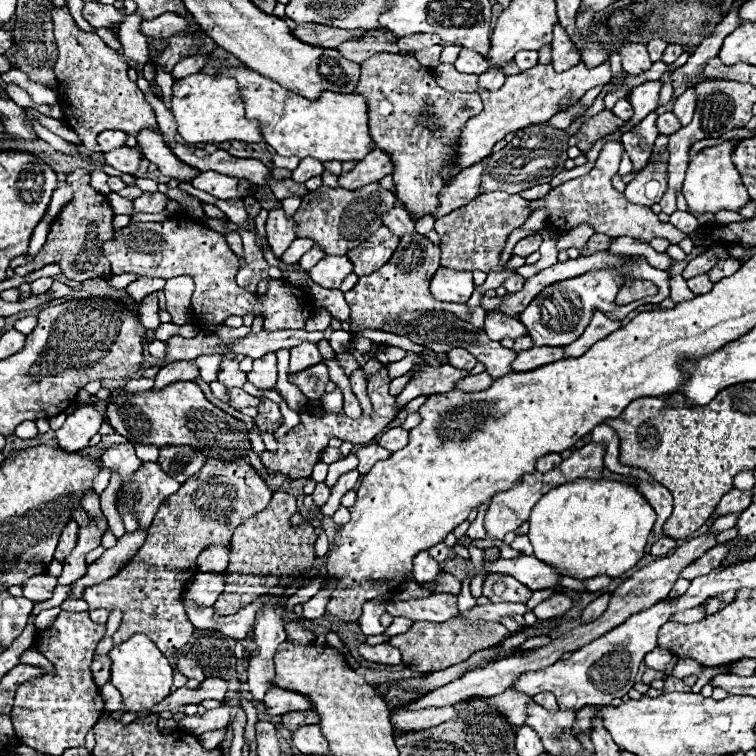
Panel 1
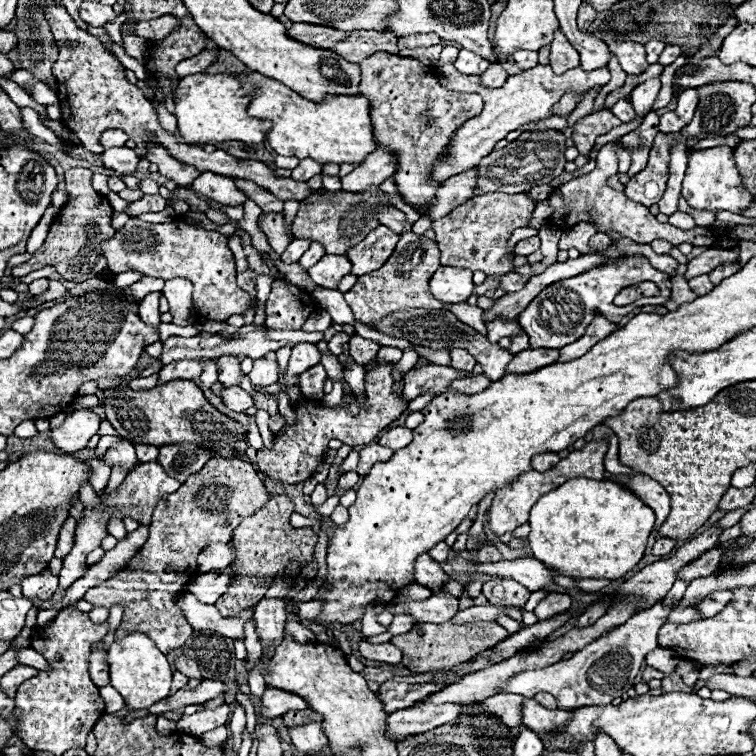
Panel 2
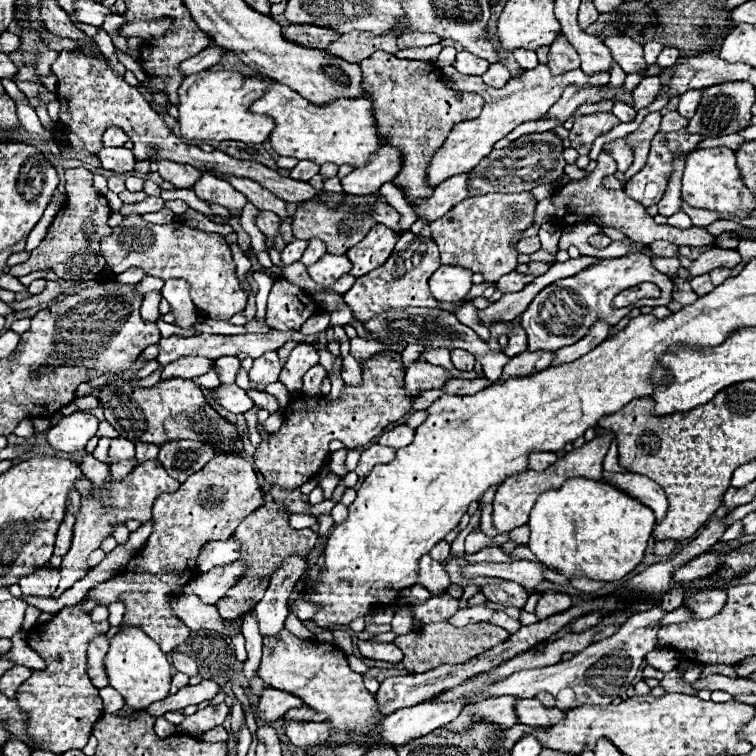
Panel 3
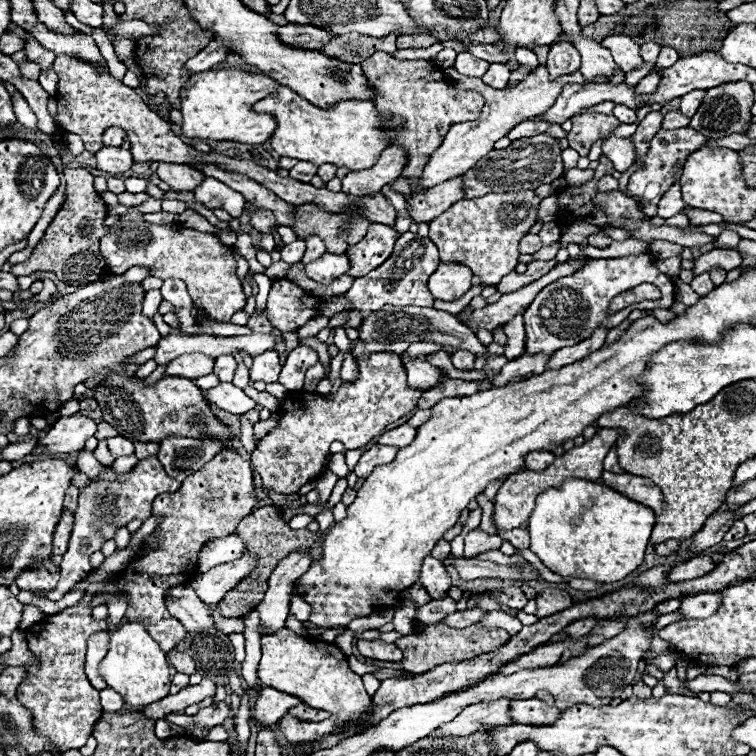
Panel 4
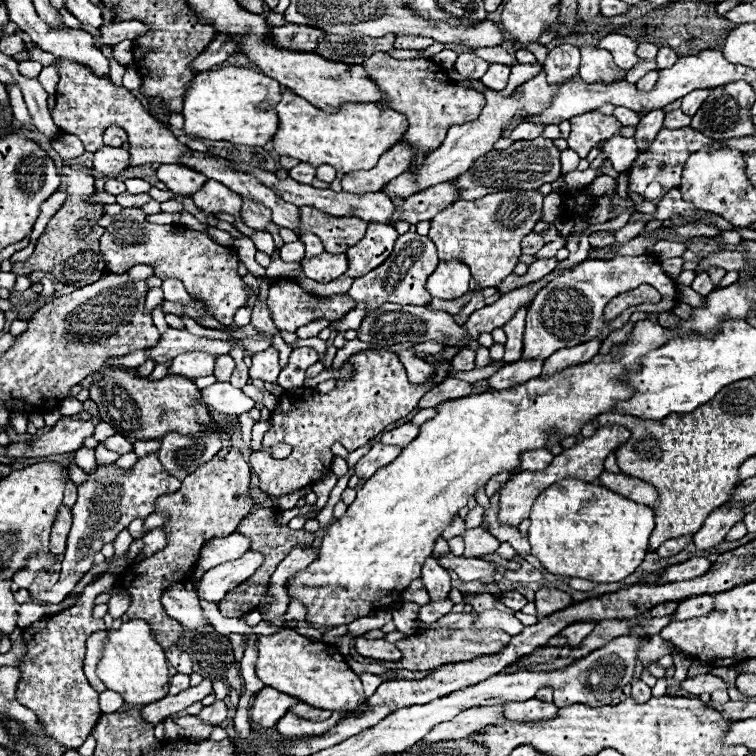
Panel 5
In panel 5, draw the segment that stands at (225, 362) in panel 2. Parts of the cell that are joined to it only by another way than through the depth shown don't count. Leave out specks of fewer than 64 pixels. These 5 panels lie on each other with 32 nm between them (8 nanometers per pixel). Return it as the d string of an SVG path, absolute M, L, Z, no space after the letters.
M222 354L216 358L216 366L214 366L214 376L220 380L220 382L226 382L230 380L230 374L234 370L234 360L228 356L228 354Z

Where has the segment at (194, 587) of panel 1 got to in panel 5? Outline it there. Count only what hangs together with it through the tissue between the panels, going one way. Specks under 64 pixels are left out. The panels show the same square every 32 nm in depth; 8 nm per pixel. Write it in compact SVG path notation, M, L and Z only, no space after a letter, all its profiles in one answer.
M248 550L242 558L224 562L212 570L208 570L202 580L198 582L198 592L208 602L220 602L224 594L232 588L236 588L240 582L248 580L264 562L262 554L256 550Z

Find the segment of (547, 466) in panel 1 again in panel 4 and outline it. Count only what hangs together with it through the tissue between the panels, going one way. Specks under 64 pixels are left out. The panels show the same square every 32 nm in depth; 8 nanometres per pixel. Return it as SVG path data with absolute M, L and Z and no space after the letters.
M538 450L536 454L526 454L524 456L524 470L536 470L536 472L540 472L548 464L552 464L554 458L556 456L552 452L548 452L548 450Z

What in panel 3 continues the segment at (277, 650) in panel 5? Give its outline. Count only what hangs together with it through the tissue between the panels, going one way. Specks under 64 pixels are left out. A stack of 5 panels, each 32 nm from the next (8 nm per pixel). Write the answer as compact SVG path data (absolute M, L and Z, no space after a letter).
M282 630L280 638L264 638L264 654L258 668L258 676L266 686L294 694L302 698L302 702L318 712L326 712L332 722L330 738L334 746L342 746L354 736L366 736L380 724L378 704L374 694L364 688L362 676L352 672L346 660L346 654L334 646L324 642L300 640L292 632Z

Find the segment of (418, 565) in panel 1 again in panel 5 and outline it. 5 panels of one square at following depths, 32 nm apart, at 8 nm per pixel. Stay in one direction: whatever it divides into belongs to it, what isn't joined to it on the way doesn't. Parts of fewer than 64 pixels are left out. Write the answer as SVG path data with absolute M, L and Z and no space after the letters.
M426 558L422 566L422 582L426 584L430 598L448 598L448 592L452 590L450 574L438 566L434 558Z

